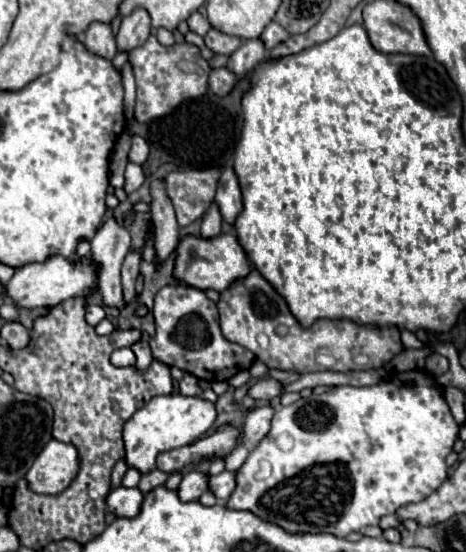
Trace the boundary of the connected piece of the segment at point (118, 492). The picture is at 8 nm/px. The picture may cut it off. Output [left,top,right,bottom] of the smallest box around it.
[107,486,143,516]

